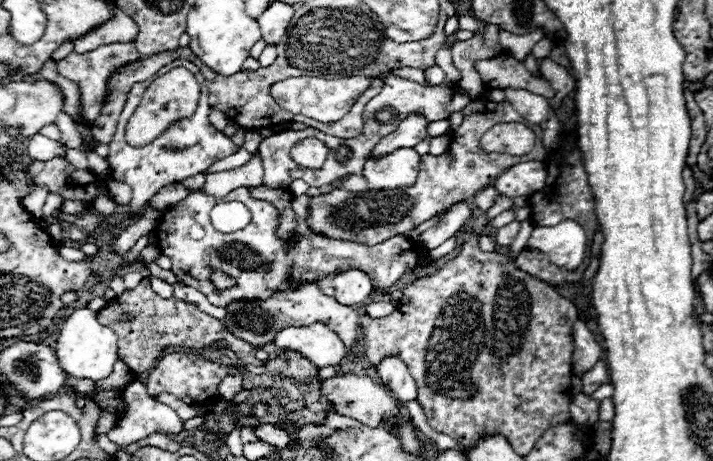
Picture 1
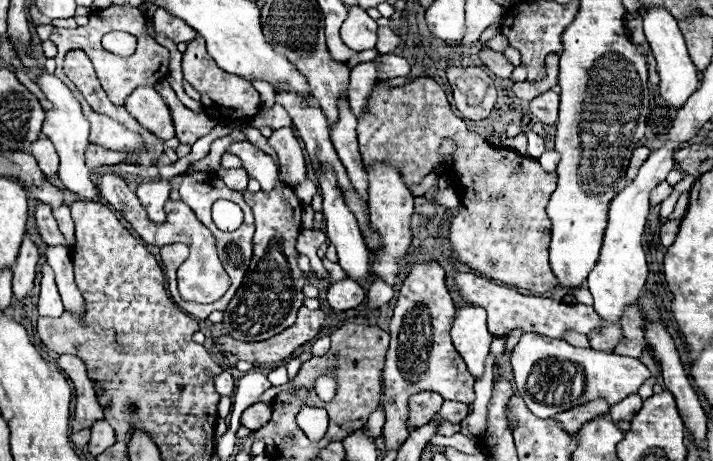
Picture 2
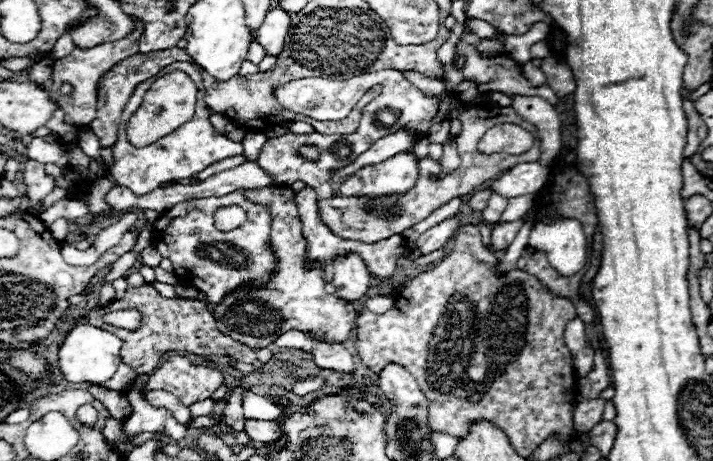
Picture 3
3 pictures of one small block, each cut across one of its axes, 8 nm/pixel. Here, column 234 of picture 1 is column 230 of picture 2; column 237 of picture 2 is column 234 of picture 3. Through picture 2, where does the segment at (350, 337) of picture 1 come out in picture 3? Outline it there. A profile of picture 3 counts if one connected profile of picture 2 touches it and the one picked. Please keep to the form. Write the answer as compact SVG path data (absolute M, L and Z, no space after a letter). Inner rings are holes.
M268 186L246 190L246 198L264 204L272 210L272 248L276 250L280 264L274 272L266 290L236 290L228 294L220 304L216 304L216 320L218 328L232 336L234 340L250 346L250 348L266 348L286 330L312 330L316 334L324 334L328 340L346 342L354 328L356 316L352 304L340 300L334 294L324 292L324 270L322 266L308 268L304 266L304 250L306 240L302 236L302 222L298 218L298 210L294 204L294 190L288 186Z

